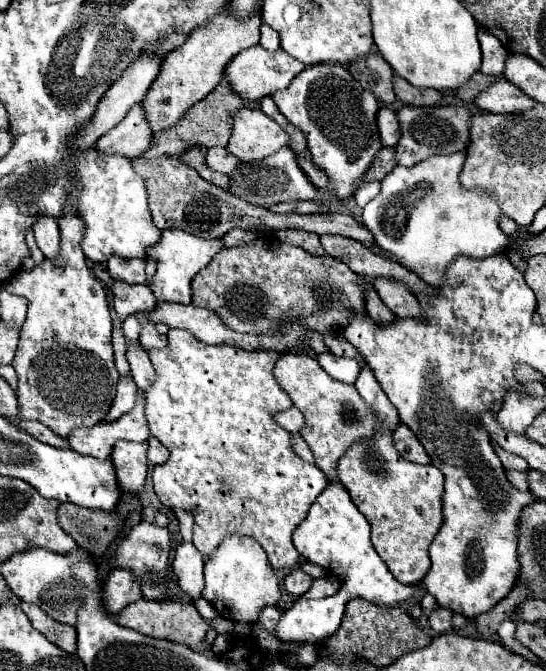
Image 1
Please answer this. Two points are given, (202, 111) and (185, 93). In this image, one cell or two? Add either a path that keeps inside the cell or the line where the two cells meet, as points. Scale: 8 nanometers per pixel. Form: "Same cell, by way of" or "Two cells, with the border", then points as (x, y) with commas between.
Two cells, with the border (154, 133), (176, 126), (181, 121), (181, 118), (197, 102), (206, 98), (223, 80)

